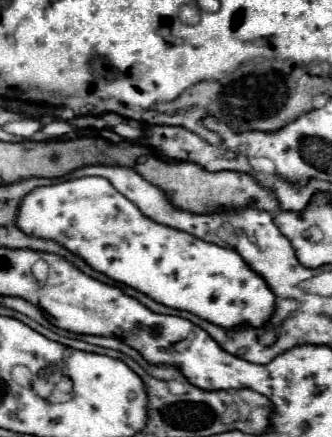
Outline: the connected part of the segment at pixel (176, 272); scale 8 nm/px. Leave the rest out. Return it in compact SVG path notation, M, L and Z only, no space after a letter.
M82 177L34 189L34 193L26 195L22 201L22 209L18 211L18 225L24 233L62 241L66 249L80 255L90 267L104 273L106 277L138 289L158 303L164 303L172 309L190 311L223 328L262 327L266 323L266 313L274 309L274 297L270 297L270 289L266 289L266 285L262 285L262 281L258 281L258 277L246 269L246 263L242 257L238 257L238 253L234 253L234 249L206 245L206 241L190 237L190 233L166 229L166 225L158 225L148 217L142 217L140 209L126 201L126 197L122 197L110 185L110 181L102 177Z

